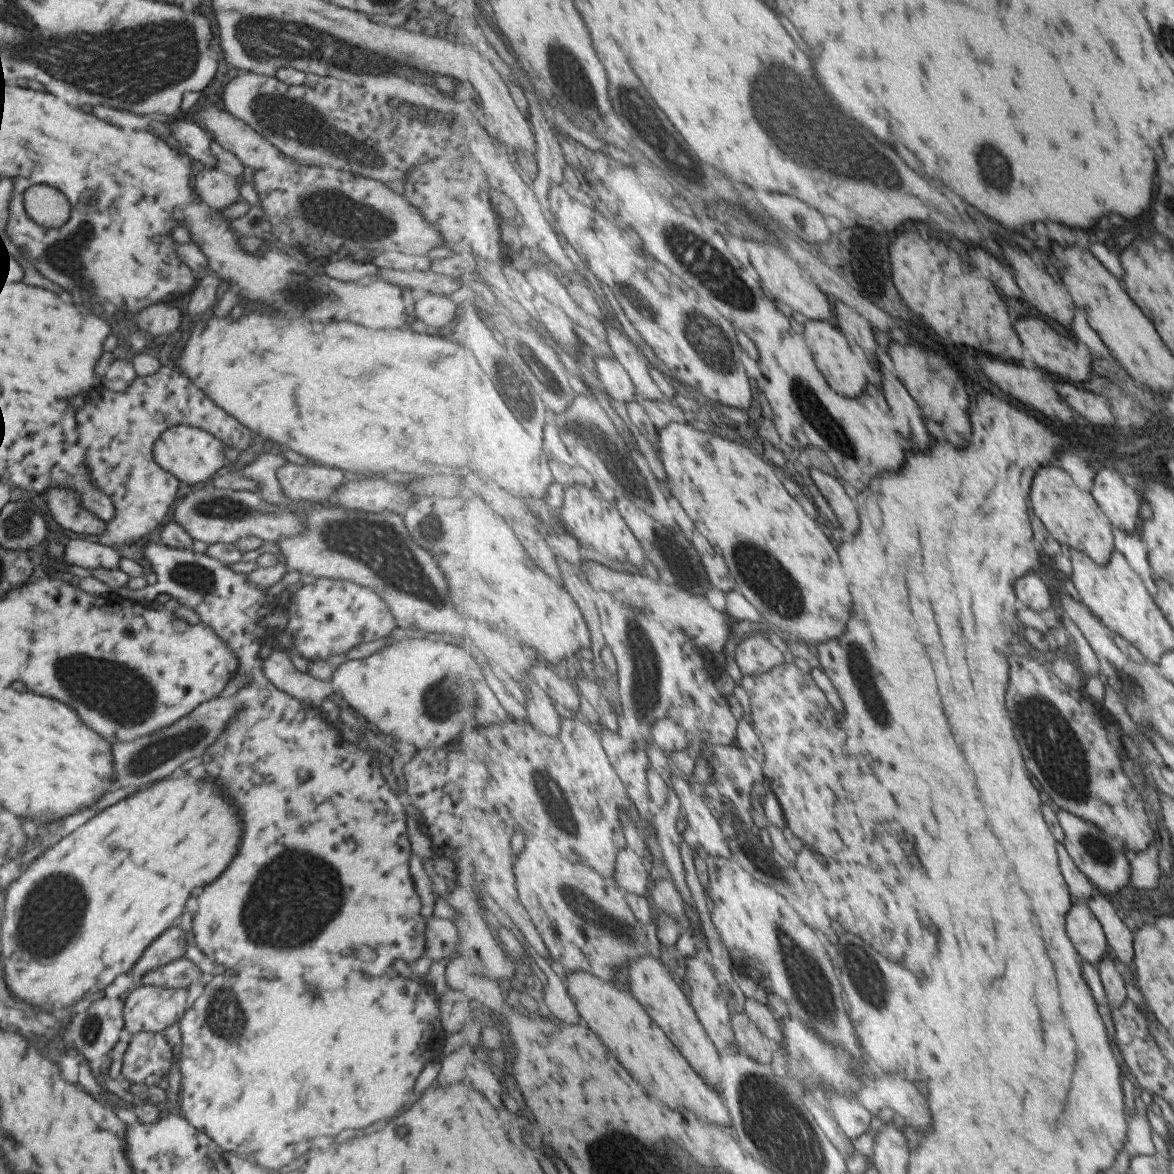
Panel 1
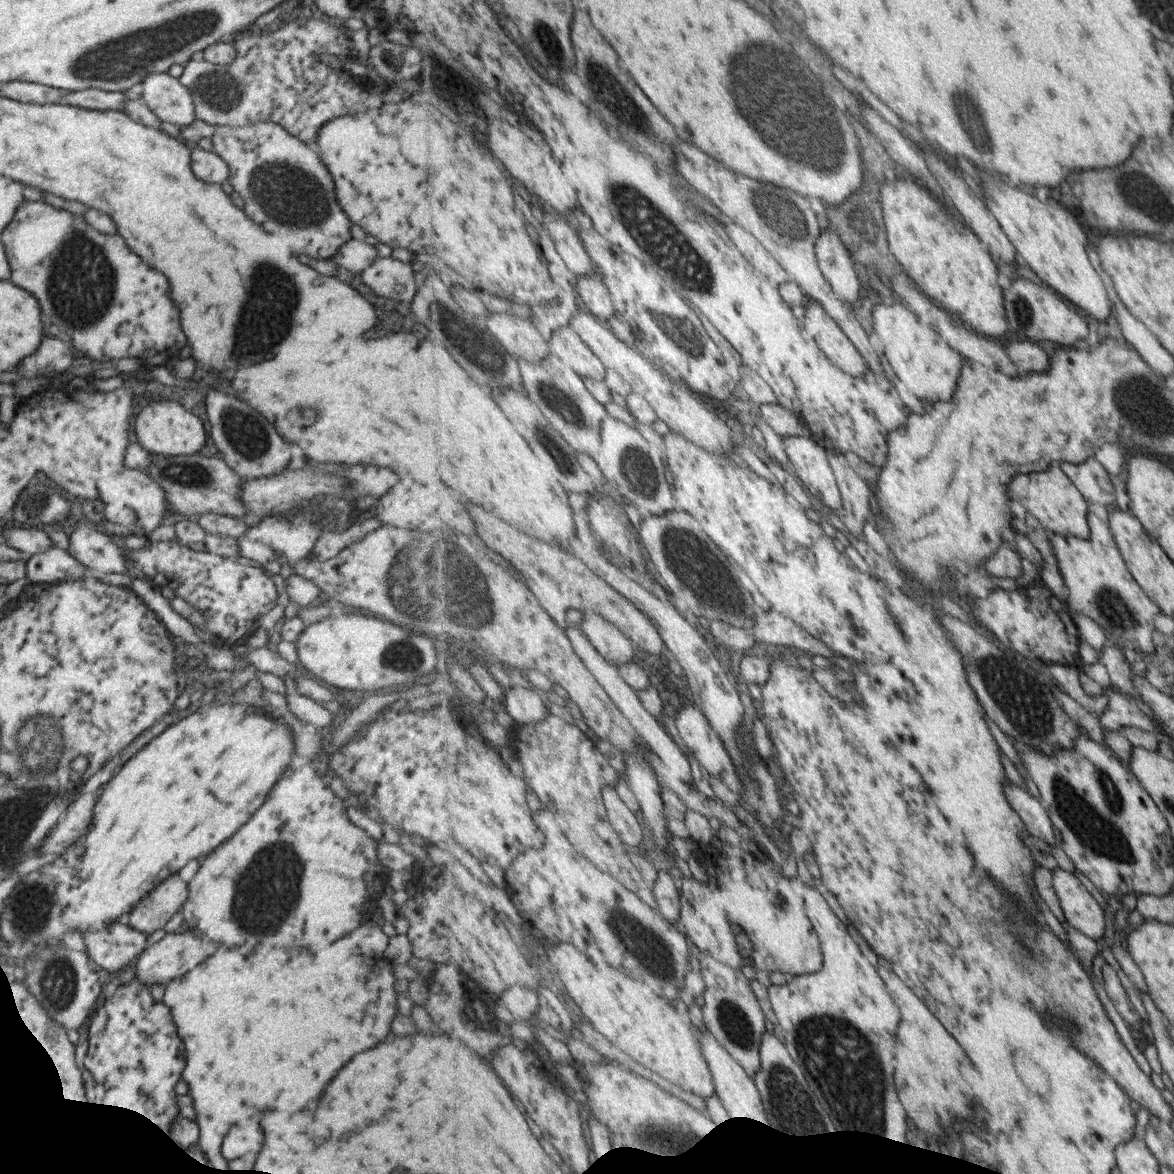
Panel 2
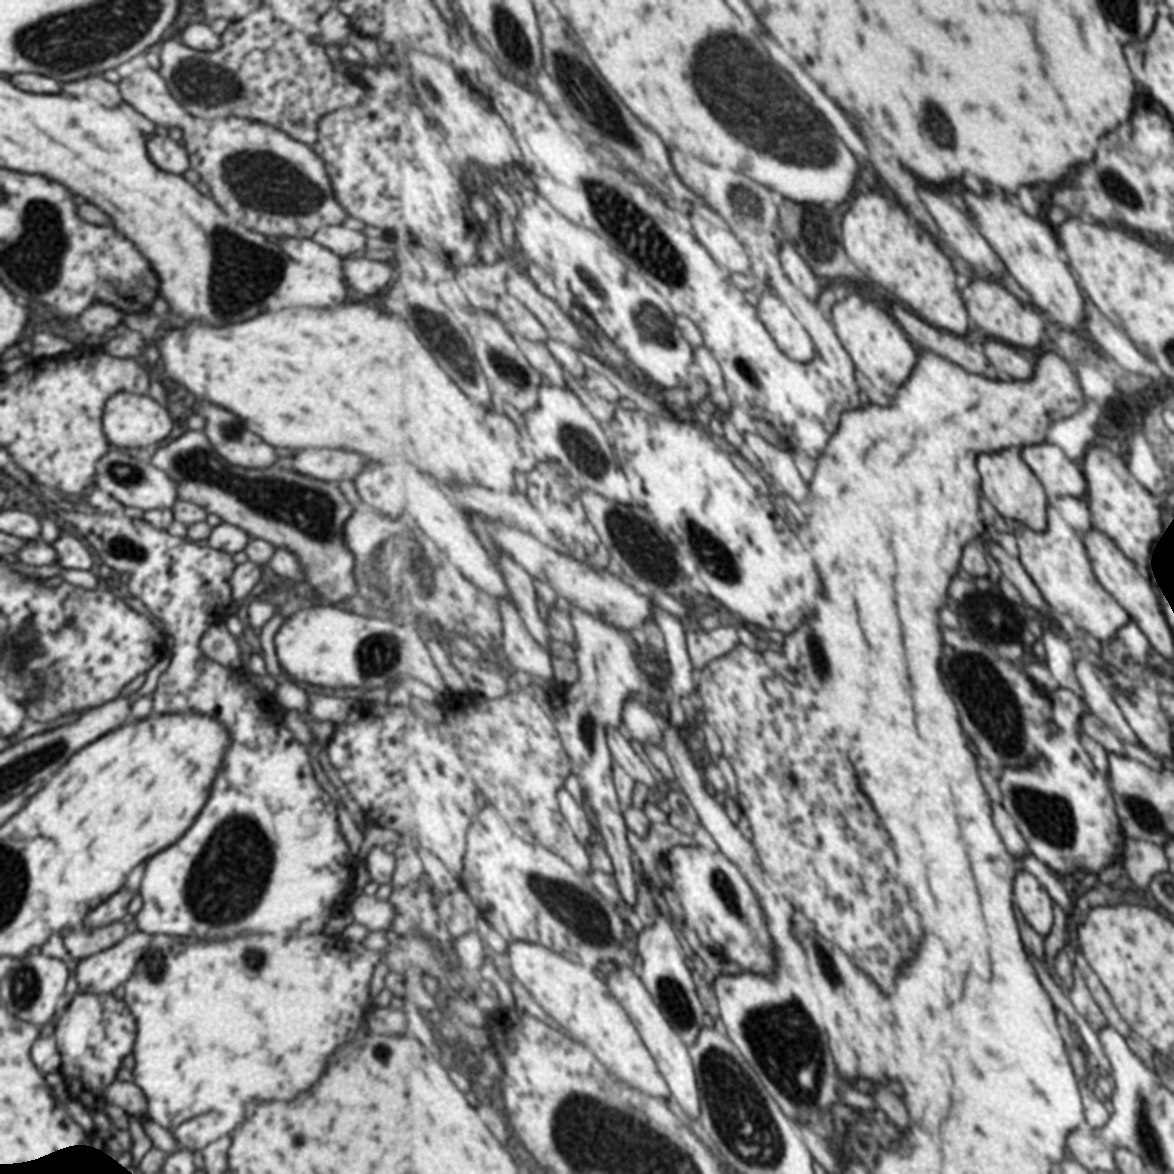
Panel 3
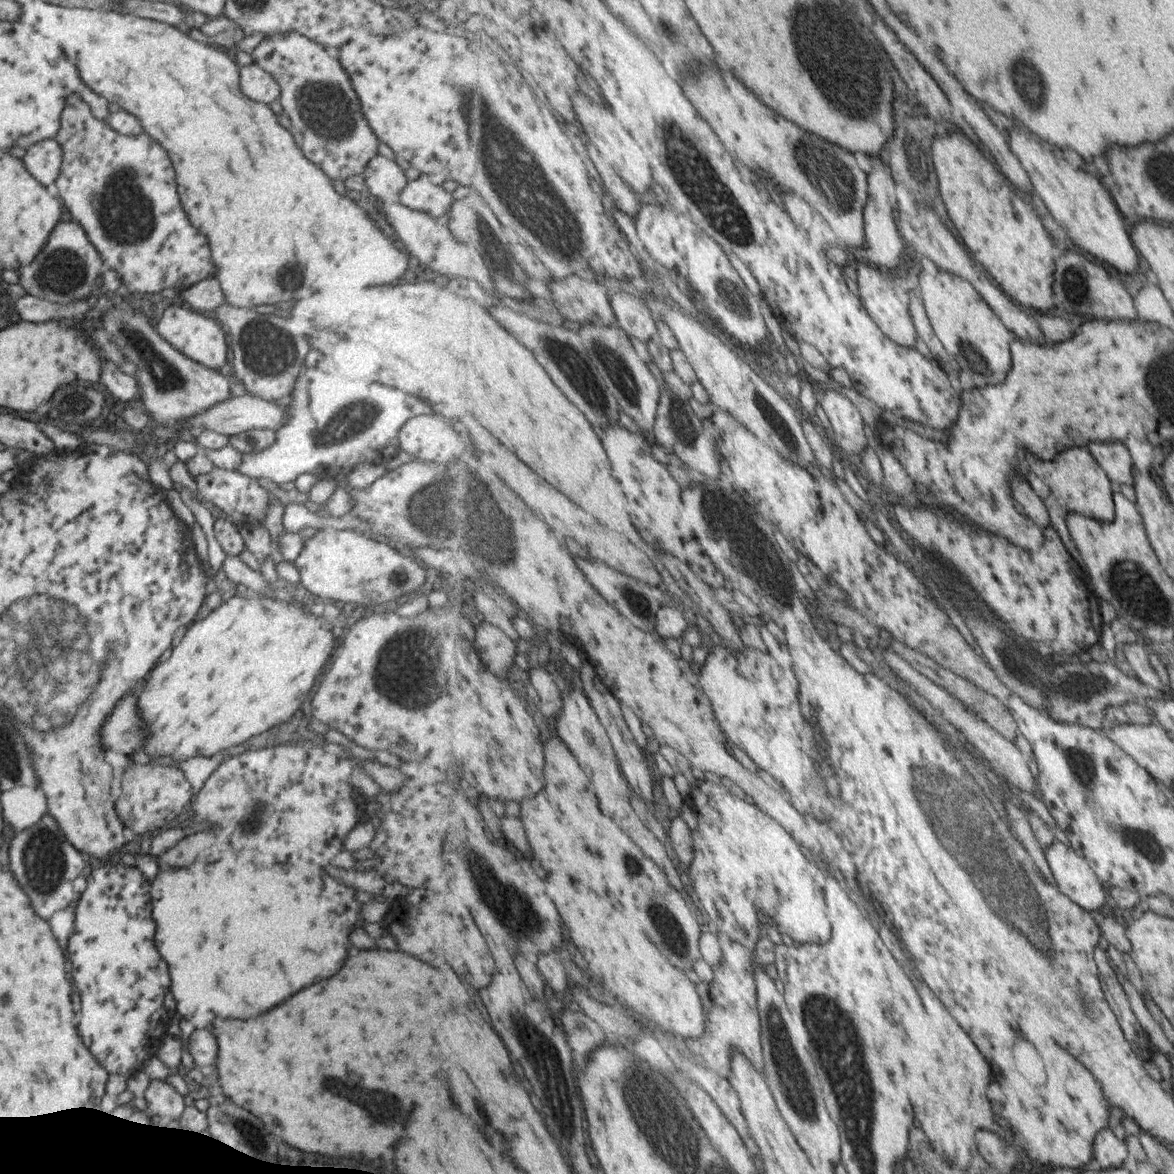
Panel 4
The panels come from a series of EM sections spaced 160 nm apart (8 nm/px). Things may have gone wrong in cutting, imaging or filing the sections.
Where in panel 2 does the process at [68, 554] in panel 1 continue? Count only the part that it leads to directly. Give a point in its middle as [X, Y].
[30, 541]

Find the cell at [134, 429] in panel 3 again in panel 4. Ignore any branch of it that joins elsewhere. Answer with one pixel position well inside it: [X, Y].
[196, 335]

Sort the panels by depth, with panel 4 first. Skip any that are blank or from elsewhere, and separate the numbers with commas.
4, 2, 3, 1

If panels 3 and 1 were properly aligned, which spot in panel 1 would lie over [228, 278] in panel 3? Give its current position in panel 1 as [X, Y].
[292, 303]

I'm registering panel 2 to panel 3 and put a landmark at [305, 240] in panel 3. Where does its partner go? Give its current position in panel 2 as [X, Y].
[334, 256]

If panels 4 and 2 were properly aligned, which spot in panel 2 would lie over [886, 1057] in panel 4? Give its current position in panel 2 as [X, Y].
[903, 1093]

